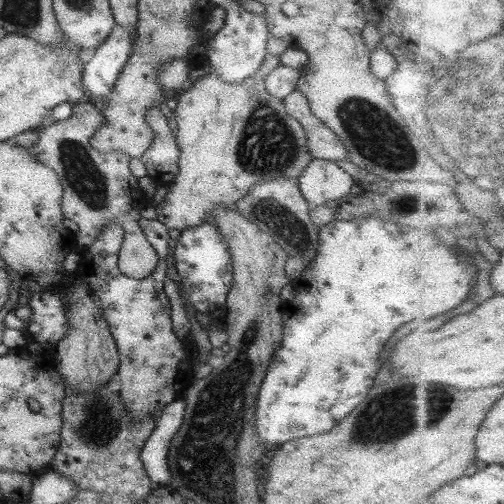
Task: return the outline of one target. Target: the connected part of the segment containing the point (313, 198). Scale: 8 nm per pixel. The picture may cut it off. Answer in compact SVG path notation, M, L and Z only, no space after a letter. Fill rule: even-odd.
M313 159L296 179L302 197L313 206L330 205L347 196L354 181L333 161Z

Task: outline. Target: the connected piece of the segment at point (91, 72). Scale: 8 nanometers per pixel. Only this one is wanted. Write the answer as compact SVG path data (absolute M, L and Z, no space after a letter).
M115 25L104 43L95 48L94 55L82 66L82 85L91 98L103 98L113 86L119 71L130 55L132 44L126 28Z

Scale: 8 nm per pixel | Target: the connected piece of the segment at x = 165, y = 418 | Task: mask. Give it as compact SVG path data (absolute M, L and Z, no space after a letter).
M179 398L166 404L155 416L155 428L140 450L142 467L153 486L167 487L169 482L166 459L168 446L173 435L179 431L185 407L185 401Z

